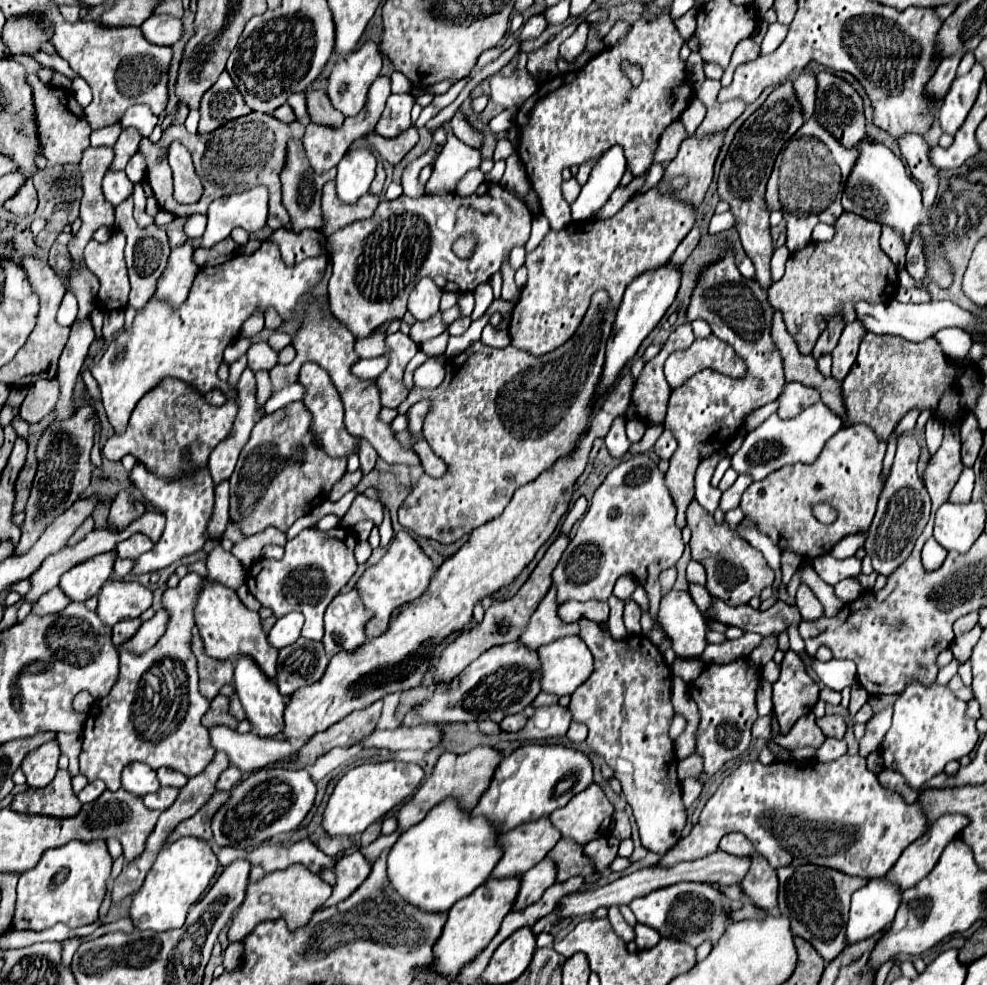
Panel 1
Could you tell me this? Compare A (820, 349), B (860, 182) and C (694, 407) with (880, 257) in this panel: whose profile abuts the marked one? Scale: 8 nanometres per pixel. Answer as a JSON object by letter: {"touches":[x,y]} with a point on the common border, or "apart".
{"A":{"touches":[825,329]},"B":{"touches":[863,216]},"C":{"touches":[768,300]}}

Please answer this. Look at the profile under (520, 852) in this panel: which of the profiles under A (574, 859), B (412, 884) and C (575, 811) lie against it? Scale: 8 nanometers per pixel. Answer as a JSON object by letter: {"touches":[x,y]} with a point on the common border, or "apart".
{"A":{"touches":[553,846]},"B":{"touches":[501,855]},"C":{"touches":[554,827]}}

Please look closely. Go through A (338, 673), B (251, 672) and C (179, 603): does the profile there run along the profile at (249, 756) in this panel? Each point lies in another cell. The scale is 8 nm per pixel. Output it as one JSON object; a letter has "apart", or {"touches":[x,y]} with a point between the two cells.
{"A":{"touches":[284,738]},"B":{"touches":[264,737]},"C":{"touches":[209,741]}}

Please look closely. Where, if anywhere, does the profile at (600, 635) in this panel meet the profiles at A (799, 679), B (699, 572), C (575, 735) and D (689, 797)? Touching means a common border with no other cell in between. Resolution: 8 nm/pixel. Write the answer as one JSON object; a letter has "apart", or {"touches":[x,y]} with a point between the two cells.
{"A":"apart","B":"apart","C":{"touches":[585,726]},"D":{"touches":[681,797]}}

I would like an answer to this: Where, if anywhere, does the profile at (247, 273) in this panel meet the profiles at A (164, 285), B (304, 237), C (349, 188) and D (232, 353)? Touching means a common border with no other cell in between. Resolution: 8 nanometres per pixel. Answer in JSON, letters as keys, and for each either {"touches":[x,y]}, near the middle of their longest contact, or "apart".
{"A":{"touches":[183,301]},"B":{"touches":[279,249]},"C":"apart","D":{"touches":[225,348]}}

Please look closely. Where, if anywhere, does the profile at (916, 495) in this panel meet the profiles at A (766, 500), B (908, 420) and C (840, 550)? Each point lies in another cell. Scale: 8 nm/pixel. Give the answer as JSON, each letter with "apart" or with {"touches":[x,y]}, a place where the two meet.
{"A":{"touches":[876,504]},"B":{"touches":[904,433]},"C":{"touches":[866,538]}}

